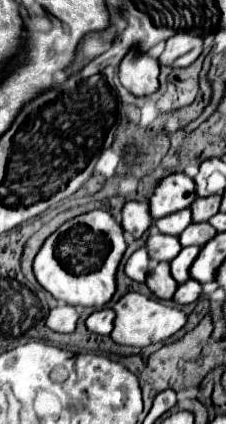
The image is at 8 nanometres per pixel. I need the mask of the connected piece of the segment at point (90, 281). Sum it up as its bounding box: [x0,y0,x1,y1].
[33,210,127,308]

